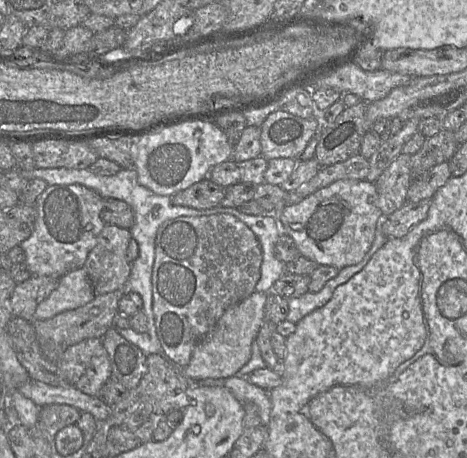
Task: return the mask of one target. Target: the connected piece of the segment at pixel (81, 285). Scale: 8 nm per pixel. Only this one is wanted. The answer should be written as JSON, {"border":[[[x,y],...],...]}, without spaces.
{"border":[[[85,268],[72,270],[60,277],[56,288],[37,305],[33,318],[49,319],[61,312],[82,307],[96,295]]]}

